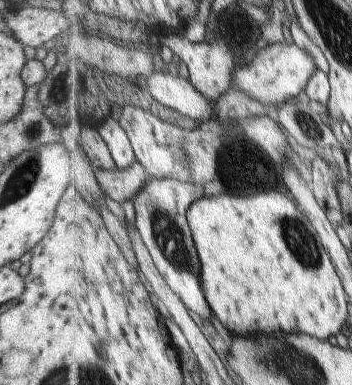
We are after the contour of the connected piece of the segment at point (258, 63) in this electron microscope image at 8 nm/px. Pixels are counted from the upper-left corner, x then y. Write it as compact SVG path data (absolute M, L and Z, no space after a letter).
M295 43L272 44L261 49L252 59L252 65L248 67L236 66L232 84L236 89L248 94L252 100L261 103L264 110L268 105L281 107L284 103L294 102L306 91L312 76L318 71L314 57L308 49L302 49Z

